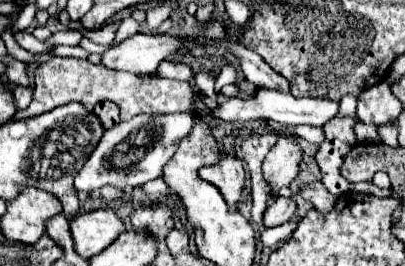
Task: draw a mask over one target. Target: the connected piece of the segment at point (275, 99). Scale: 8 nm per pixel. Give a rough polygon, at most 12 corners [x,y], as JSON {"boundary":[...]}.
{"boundary":[[274,90],[220,102],[214,118],[322,126],[338,102]]}

